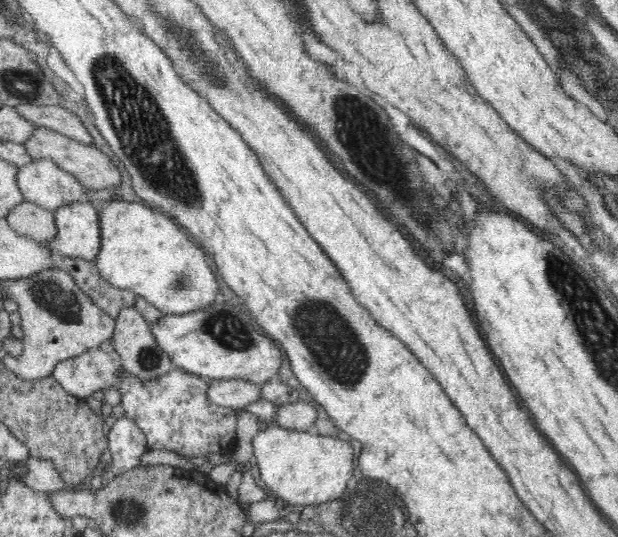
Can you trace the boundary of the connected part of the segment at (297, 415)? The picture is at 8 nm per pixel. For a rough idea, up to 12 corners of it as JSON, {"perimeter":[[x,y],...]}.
{"perimeter":[[299,400],[279,406],[274,424],[313,431],[318,413]]}

